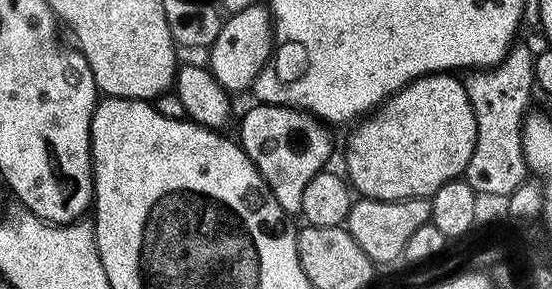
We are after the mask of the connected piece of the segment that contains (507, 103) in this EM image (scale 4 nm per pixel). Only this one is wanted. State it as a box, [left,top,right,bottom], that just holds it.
[463,42,535,197]

